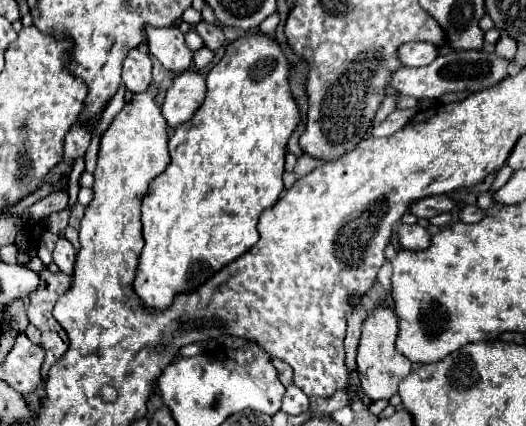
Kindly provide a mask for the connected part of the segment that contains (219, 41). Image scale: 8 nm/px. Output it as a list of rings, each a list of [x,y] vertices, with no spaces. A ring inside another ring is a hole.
[[[202,20],[202,22],[198,22],[198,24],[194,26],[194,30],[202,36],[204,46],[206,46],[206,48],[210,48],[210,50],[218,50],[218,48],[226,42],[226,38],[224,38],[222,30],[220,30],[218,26],[214,26],[214,24],[206,24],[204,20]]]

